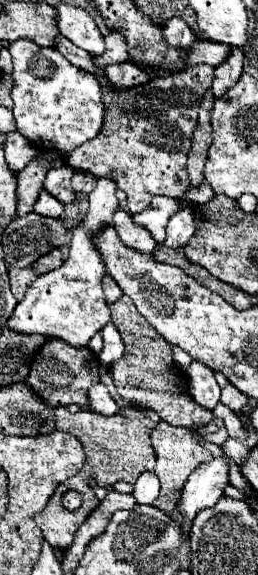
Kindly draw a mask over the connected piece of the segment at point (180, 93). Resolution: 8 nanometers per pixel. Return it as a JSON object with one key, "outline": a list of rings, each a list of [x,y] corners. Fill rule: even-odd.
{"outline":[[[62,34],[56,36],[54,46],[74,66],[88,70],[98,78],[106,104],[104,130],[94,140],[84,142],[78,150],[74,150],[74,154],[70,154],[66,164],[70,164],[74,170],[88,170],[94,176],[112,172],[118,188],[124,190],[128,196],[128,212],[132,214],[142,212],[156,194],[172,194],[174,198],[182,200],[184,192],[190,188],[190,178],[186,172],[186,156],[198,120],[198,102],[212,86],[214,68],[206,64],[188,66],[182,72],[136,86],[134,90],[110,92],[106,90],[106,80],[102,80],[104,74],[94,66],[92,56],[86,50],[78,48]]]}

